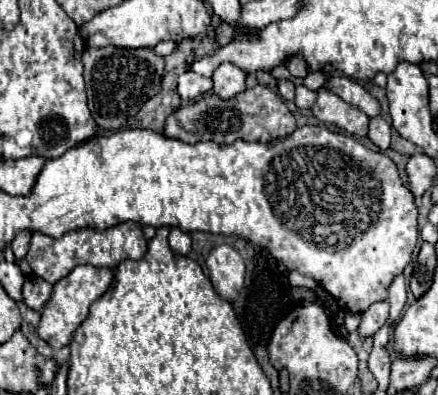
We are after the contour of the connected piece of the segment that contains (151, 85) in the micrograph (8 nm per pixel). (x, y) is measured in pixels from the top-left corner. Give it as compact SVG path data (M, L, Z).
M87 47L83 53L83 67L85 67L89 109L97 125L103 129L119 129L129 117L135 117L139 107L161 91L161 79L165 73L163 57L155 55L151 49Z

